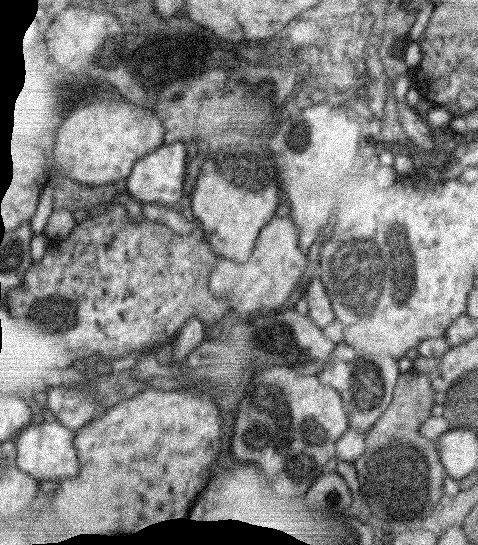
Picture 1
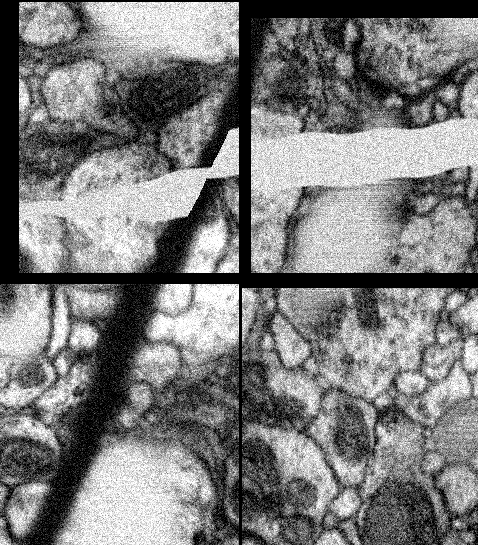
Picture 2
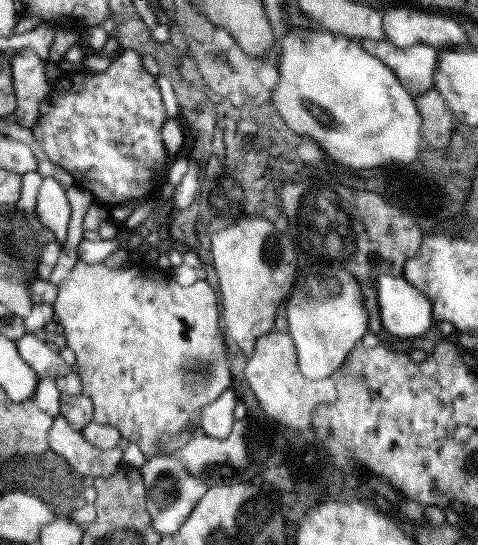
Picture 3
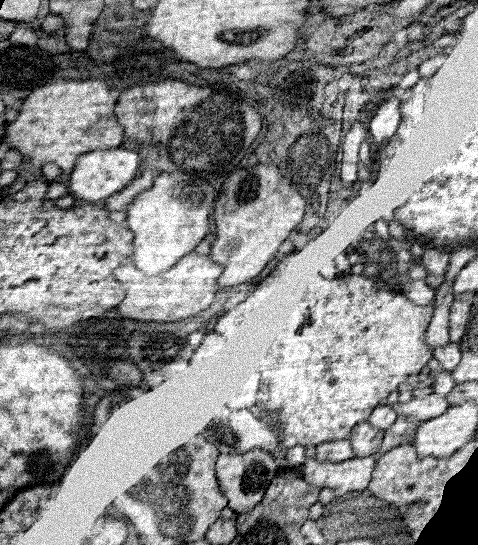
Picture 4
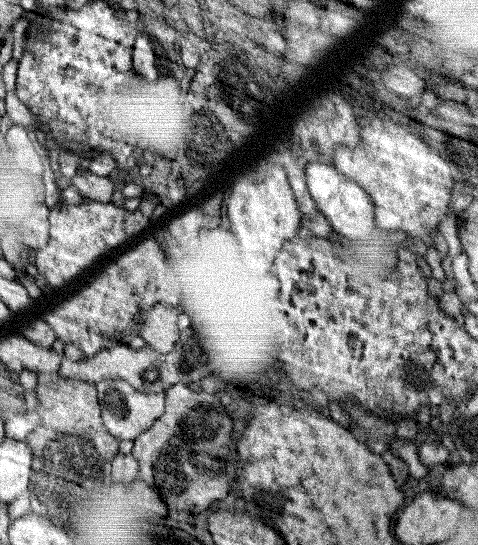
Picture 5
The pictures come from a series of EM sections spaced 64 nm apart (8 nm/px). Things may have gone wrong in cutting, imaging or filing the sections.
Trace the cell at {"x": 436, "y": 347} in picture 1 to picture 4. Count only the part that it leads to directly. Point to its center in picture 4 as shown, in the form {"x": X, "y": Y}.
{"x": 336, "y": 453}

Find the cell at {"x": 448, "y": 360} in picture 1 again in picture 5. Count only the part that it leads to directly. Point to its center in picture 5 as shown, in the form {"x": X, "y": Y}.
{"x": 12, "y": 351}

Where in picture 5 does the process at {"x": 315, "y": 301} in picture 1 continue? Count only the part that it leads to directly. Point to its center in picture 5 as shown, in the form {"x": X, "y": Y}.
{"x": 160, "y": 333}

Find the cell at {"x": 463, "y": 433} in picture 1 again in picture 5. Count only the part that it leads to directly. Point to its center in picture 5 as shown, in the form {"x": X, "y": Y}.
{"x": 10, "y": 467}

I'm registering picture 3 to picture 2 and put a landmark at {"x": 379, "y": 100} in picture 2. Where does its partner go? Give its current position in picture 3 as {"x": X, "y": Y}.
{"x": 147, "y": 208}

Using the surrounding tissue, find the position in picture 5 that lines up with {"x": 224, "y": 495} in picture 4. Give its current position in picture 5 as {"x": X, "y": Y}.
{"x": 140, "y": 430}

